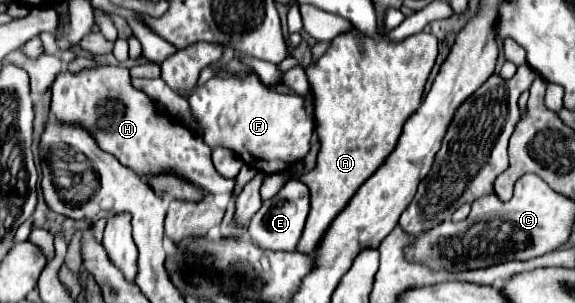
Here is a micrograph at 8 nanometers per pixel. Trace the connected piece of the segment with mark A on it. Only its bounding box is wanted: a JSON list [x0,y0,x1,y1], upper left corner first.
[295,31,437,255]

